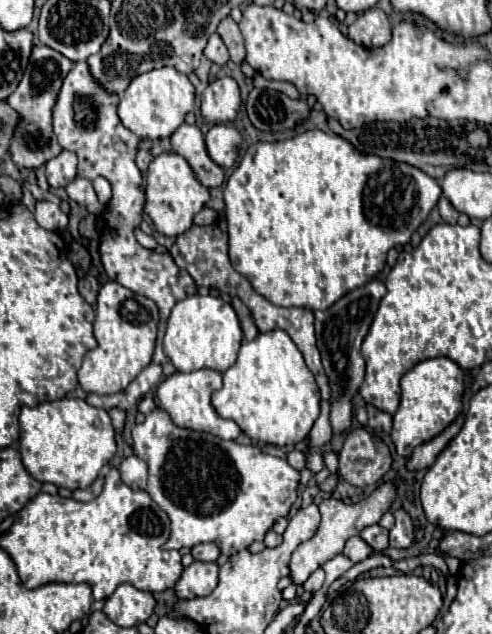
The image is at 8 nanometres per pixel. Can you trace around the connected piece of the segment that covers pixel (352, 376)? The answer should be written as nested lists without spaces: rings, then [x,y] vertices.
[[[370,280],[368,292],[366,288],[356,288],[330,308],[314,312],[318,350],[322,354],[322,366],[330,384],[330,424],[334,436],[342,436],[352,426],[352,400],[364,382],[364,358],[360,354],[360,346],[370,330],[370,322],[378,310],[382,294],[386,294],[386,286],[380,280]]]

